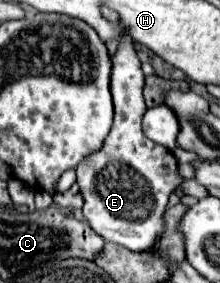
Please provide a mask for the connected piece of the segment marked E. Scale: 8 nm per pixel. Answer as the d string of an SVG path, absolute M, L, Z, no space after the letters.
M123 36L119 40L119 52L113 56L111 72L111 94L115 104L113 128L101 152L95 152L77 166L77 184L85 200L83 216L87 224L105 242L125 246L133 252L149 252L161 240L169 196L183 182L173 152L145 138L141 130L141 120L147 112L143 82L145 76L137 52L129 36Z

